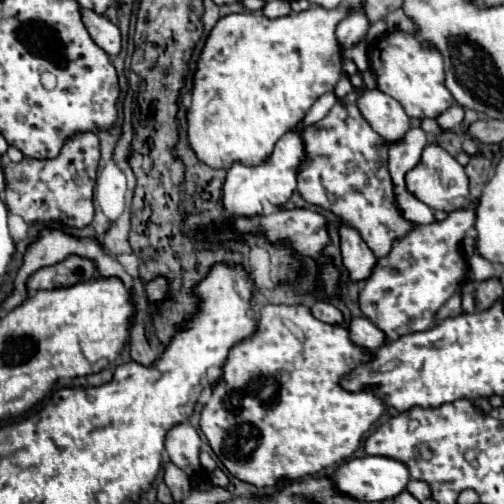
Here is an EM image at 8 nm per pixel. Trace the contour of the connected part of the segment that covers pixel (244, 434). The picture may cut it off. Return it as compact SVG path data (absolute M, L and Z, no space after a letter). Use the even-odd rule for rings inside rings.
M268 304L268 306L264 306L260 310L260 318L258 320L260 320L260 328L258 328L256 336L252 336L250 340L244 340L244 342L236 344L230 350L228 360L224 364L224 376L222 376L224 382L214 388L208 406L202 410L200 428L206 434L206 438L208 438L210 446L212 446L212 450L214 450L214 454L220 458L220 462L226 466L226 470L232 476L236 476L236 478L240 478L244 482L250 482L250 484L262 488L262 486L276 486L282 480L298 480L298 478L304 478L304 476L312 476L316 472L322 472L328 466L336 466L336 464L348 460L354 454L354 450L358 448L362 436L380 420L380 416L386 410L386 404L382 402L380 396L376 396L374 388L370 388L370 386L362 388L360 392L348 392L348 390L344 390L340 386L340 380L344 376L352 374L360 364L366 364L366 362L370 362L374 358L374 354L368 348L362 348L362 346L358 346L358 344L352 342L348 328L344 328L344 326L332 326L332 324L316 320L312 316L310 308L306 308L306 306L284 306L284 304L278 304L278 306Z

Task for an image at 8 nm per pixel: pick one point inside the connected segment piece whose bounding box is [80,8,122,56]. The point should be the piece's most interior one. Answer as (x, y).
(105, 34)

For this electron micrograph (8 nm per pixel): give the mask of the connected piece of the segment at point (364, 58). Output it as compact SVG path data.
M360 42L360 44L352 46L352 48L346 48L346 50L342 50L342 52L344 52L346 58L354 60L354 64L358 66L360 72L364 72L364 70L370 66L370 64L366 64L366 62L368 62L368 46L366 46L364 42Z

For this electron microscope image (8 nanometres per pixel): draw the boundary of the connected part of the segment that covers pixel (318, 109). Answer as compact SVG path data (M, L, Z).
M328 92L328 94L324 94L324 96L320 96L320 98L316 100L316 104L312 106L312 110L310 110L310 112L304 116L304 120L298 124L298 130L306 128L306 126L312 126L312 124L318 122L320 118L324 118L324 114L328 114L328 110L330 110L334 104L336 104L334 92Z

